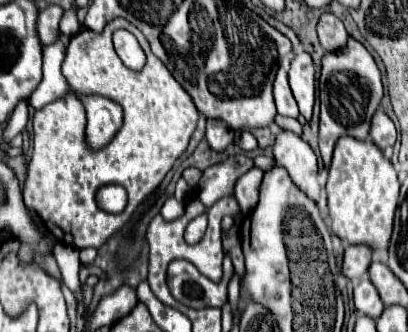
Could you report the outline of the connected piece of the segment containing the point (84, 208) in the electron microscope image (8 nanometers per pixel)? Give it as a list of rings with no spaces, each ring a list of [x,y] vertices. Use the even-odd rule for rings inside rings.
[[[122,18],[106,24],[106,28],[100,34],[90,32],[90,30],[82,30],[82,32],[74,34],[70,38],[66,58],[62,62],[62,74],[70,86],[68,94],[64,94],[60,100],[46,104],[44,108],[36,110],[34,118],[32,118],[34,120],[34,144],[32,144],[28,180],[24,184],[24,204],[28,208],[34,208],[40,214],[40,220],[46,224],[46,228],[50,230],[50,234],[56,240],[70,244],[78,250],[88,248],[88,246],[98,248],[112,234],[116,234],[116,230],[120,230],[126,224],[126,218],[132,216],[136,206],[160,184],[160,180],[164,180],[164,176],[174,166],[174,162],[184,154],[188,140],[190,140],[192,132],[196,130],[198,110],[194,110],[194,102],[190,100],[186,90],[174,80],[174,76],[170,76],[168,68],[152,54],[145,36],[142,36],[138,32],[138,28],[134,28],[128,20],[122,20]],[[118,29],[130,30],[140,42],[140,46],[146,54],[146,64],[140,72],[126,68],[122,64],[122,60],[118,58],[118,54],[114,52],[112,32]],[[80,94],[108,96],[110,100],[120,102],[120,106],[126,112],[126,118],[124,118],[120,130],[116,132],[116,136],[110,140],[110,144],[106,144],[100,150],[90,150],[88,146],[82,144],[82,122],[86,122],[86,110],[84,110],[82,100],[78,98]],[[106,184],[120,184],[126,188],[128,204],[126,204],[124,212],[108,214],[96,206],[94,194],[100,186],[106,186]]]

